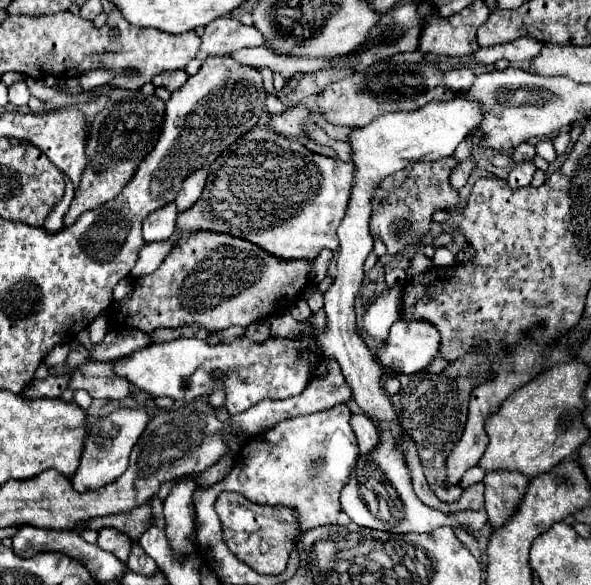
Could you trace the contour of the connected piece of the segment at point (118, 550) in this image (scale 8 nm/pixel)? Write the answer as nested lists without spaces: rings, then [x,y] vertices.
[[[105,528],[99,532],[99,540],[97,540],[97,546],[115,554],[121,562],[127,562],[127,556],[131,552],[131,546],[133,546],[133,540],[129,536],[117,536],[117,530],[115,528]]]

